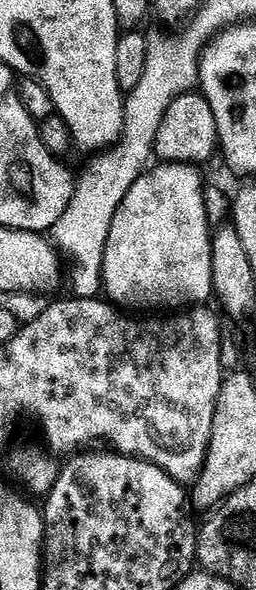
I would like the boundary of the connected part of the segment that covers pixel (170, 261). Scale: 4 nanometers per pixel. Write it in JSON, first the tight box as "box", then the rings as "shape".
{"box":[101,163,214,311],"shape":[[[168,163],[160,164],[146,172],[141,178],[134,183],[133,189],[126,195],[125,201],[122,203],[121,211],[115,215],[113,225],[111,226],[110,237],[104,256],[104,263],[101,267],[101,281],[109,296],[107,296],[114,304],[125,307],[141,307],[143,309],[169,309],[175,311],[188,307],[196,307],[208,304],[214,296],[213,269],[212,269],[212,238],[213,227],[208,219],[208,209],[206,207],[207,188],[206,181],[200,173],[202,171],[194,164]]]}

